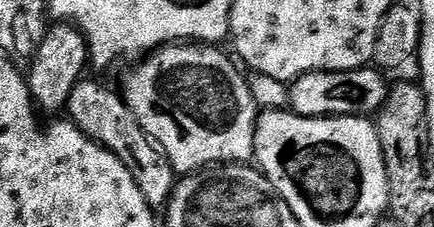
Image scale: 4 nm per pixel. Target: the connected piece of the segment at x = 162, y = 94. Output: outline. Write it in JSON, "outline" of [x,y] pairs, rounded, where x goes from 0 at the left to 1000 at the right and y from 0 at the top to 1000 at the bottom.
{"outline":[[[429,185],[369,207],[341,238],[283,348],[279,414],[325,568],[385,687],[412,762],[447,762],[525,718],[567,722],[588,674],[592,467],[571,352],[505,229],[495,198],[433,198]]]}

